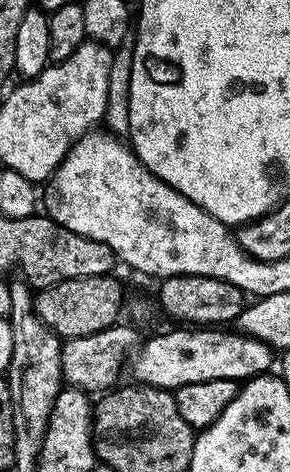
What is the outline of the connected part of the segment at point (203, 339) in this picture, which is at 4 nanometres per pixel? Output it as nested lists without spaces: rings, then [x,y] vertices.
[[[172,327],[169,333],[160,333],[135,350],[130,361],[130,373],[141,385],[152,385],[156,389],[175,391],[186,383],[206,383],[206,379],[230,379],[237,383],[249,381],[251,377],[263,377],[274,365],[274,351],[266,343],[249,337],[239,331],[231,331],[224,327]]]

